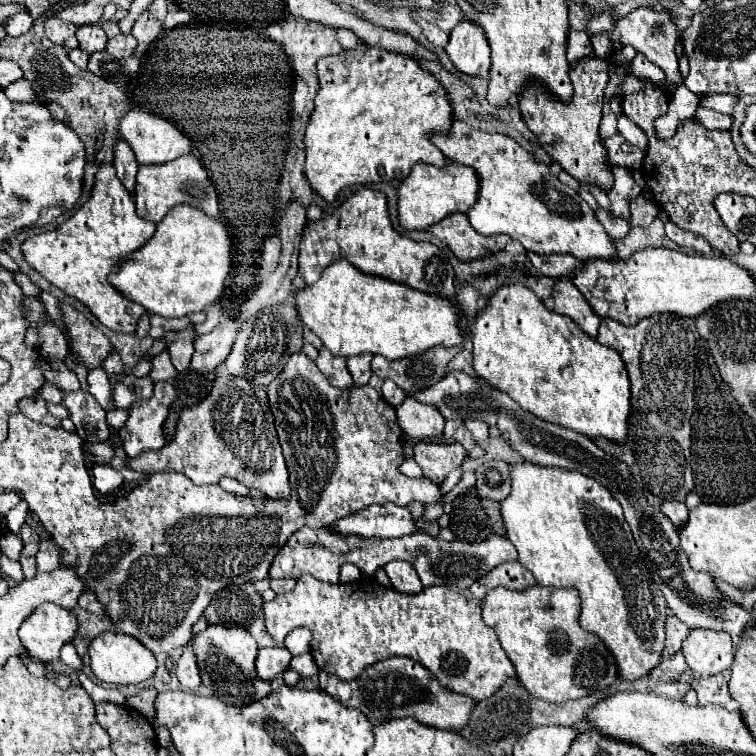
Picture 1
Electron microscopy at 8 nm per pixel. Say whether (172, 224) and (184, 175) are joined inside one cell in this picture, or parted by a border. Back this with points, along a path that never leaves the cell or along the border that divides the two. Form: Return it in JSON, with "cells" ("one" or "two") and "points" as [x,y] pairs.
{"cells":"two","points":[[157,223],[160,223],[174,206],[179,206],[180,204],[189,204],[194,206],[194,208],[202,210],[209,217],[219,219]]}

